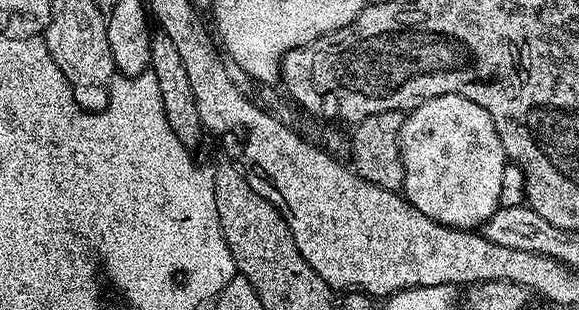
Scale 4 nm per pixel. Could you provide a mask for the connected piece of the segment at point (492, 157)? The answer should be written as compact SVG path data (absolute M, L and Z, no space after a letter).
M458 95L431 97L423 101L423 105L414 107L406 114L401 130L401 156L405 174L405 200L435 222L448 227L477 229L501 206L503 169L507 160L499 133L495 133L495 125L483 105L475 105L475 101L467 101L467 97Z

